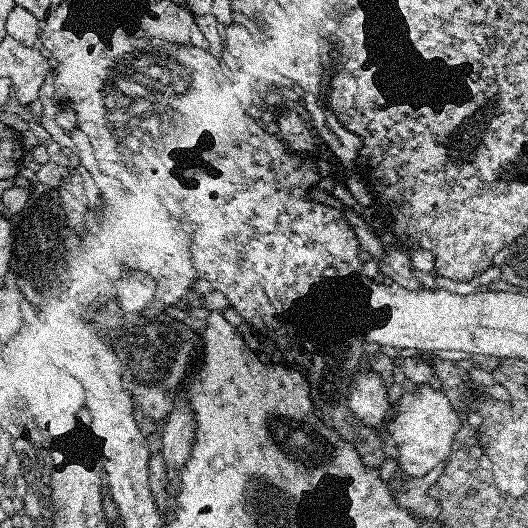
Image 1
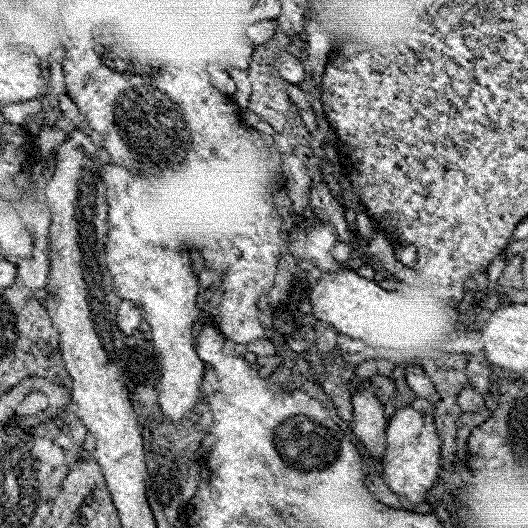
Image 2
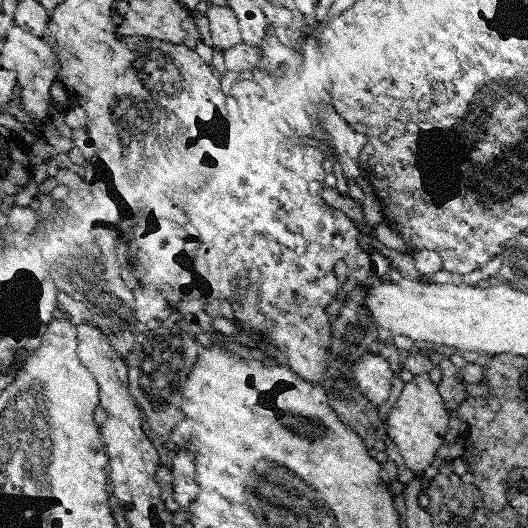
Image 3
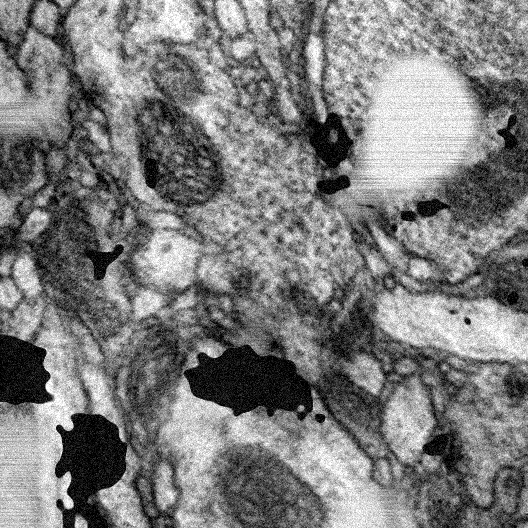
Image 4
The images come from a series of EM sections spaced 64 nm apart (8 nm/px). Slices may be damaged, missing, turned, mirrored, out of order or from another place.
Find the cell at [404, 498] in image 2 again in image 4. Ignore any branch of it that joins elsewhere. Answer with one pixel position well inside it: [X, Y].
[407, 416]

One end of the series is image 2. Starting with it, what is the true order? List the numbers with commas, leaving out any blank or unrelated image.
2, 1, 3, 4

